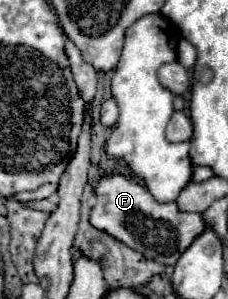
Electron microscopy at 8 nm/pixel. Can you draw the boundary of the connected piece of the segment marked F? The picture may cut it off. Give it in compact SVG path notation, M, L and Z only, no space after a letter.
M125 175L103 177L95 189L95 197L91 225L139 251L143 257L163 265L175 265L185 249L205 231L199 213L183 213L175 203L157 203L143 185Z

